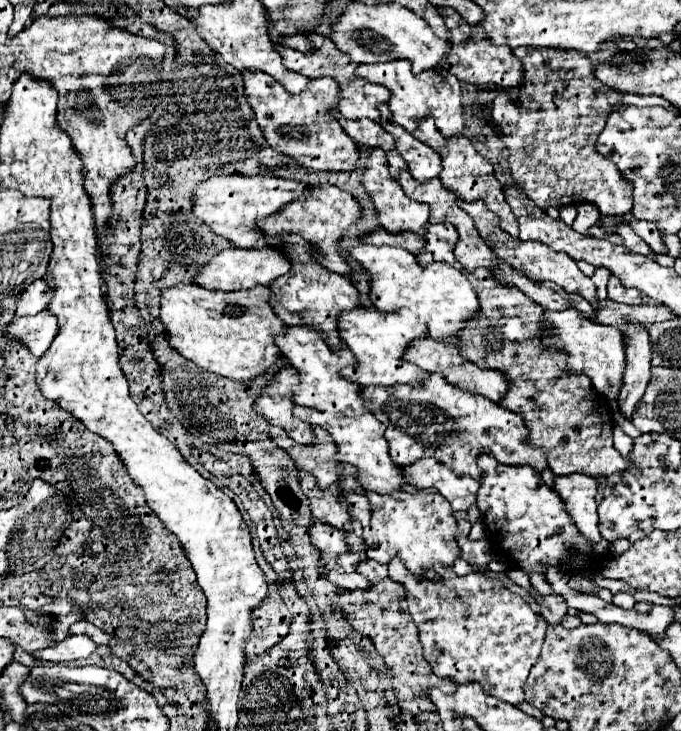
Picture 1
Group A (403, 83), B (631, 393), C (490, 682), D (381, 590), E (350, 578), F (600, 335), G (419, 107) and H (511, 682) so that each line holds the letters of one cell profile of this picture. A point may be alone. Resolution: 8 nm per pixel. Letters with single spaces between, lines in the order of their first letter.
A G
B
C H
D
E
F

